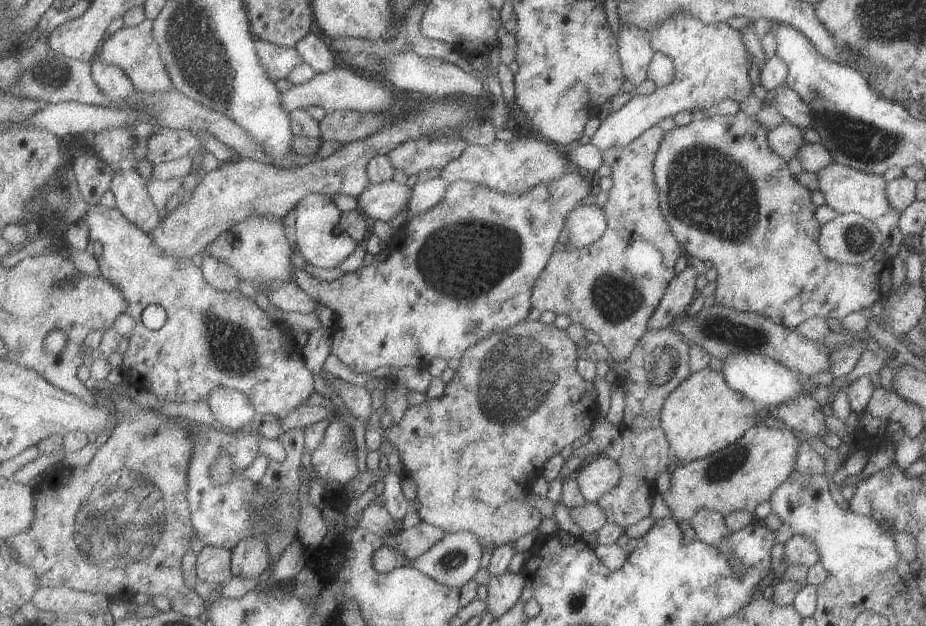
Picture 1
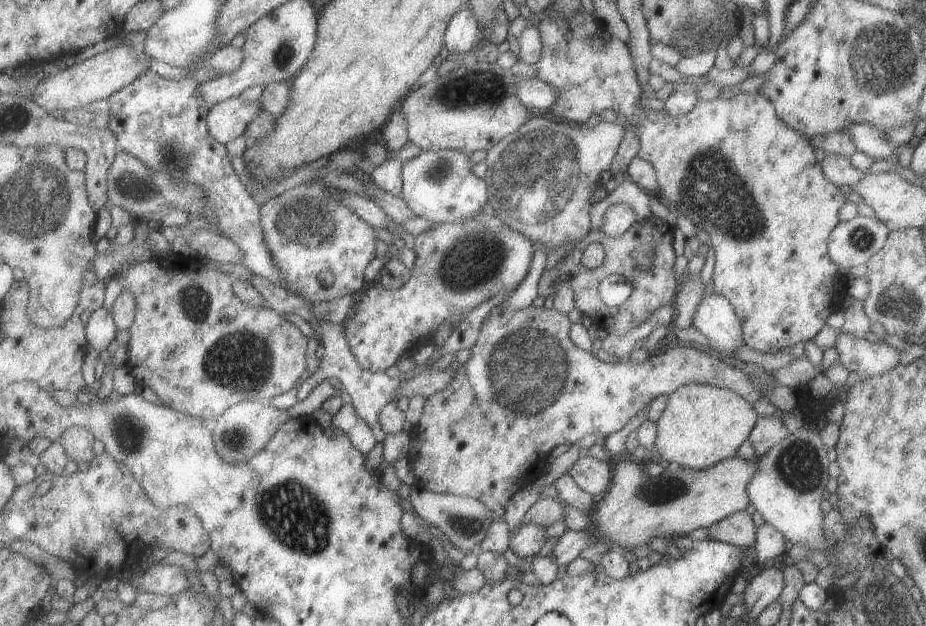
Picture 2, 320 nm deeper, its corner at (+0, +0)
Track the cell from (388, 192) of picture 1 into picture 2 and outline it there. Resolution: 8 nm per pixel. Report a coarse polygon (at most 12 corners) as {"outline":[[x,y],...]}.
{"outline":[[426,150],[404,163],[419,218],[464,223],[490,210],[471,153]]}

